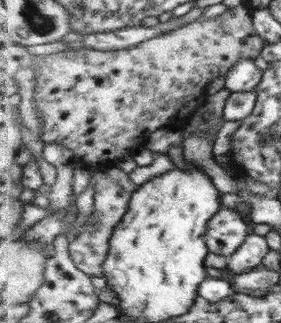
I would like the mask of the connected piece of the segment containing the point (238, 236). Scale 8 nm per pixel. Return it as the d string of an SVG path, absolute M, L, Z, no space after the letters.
M223 206L207 227L205 239L210 252L229 257L246 242L252 223L247 222L239 211Z

